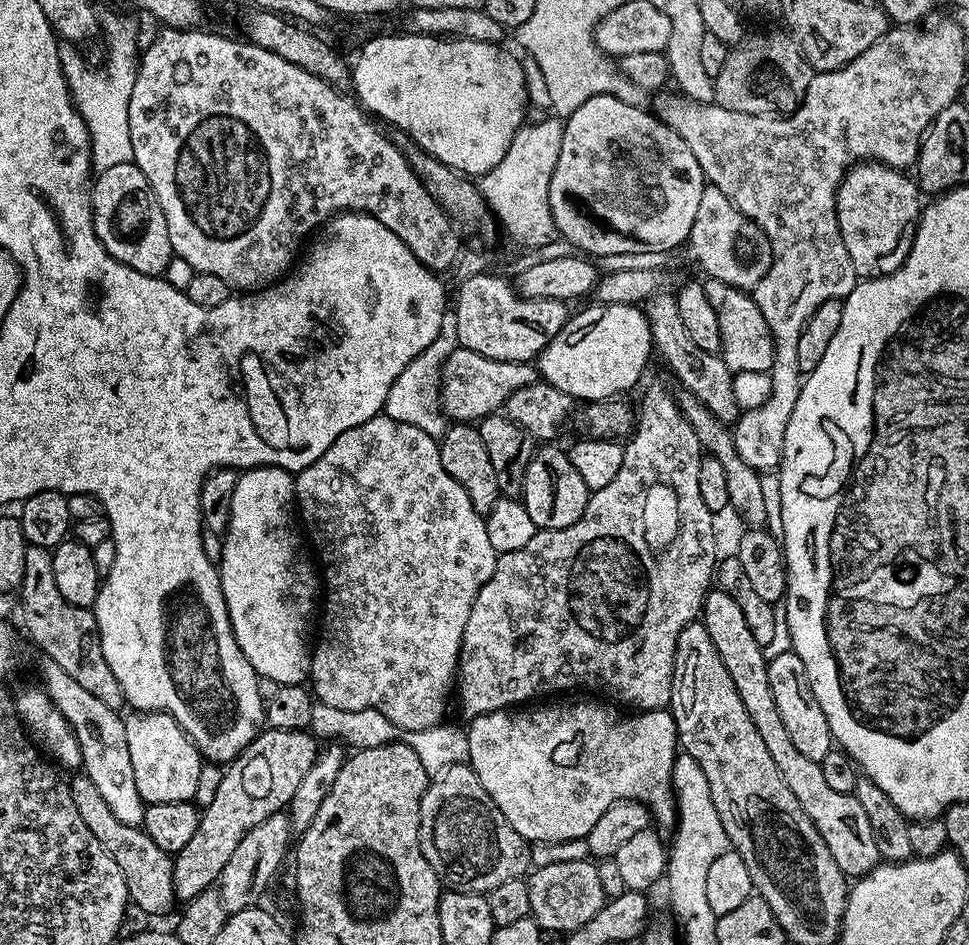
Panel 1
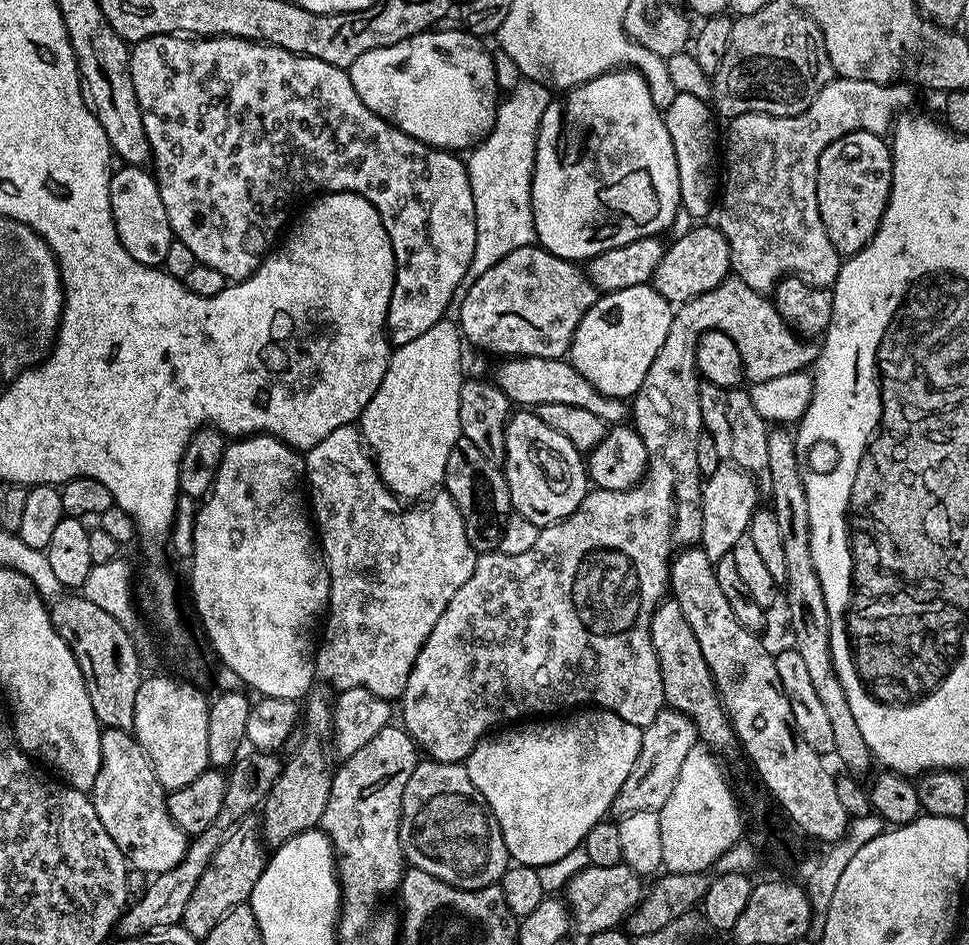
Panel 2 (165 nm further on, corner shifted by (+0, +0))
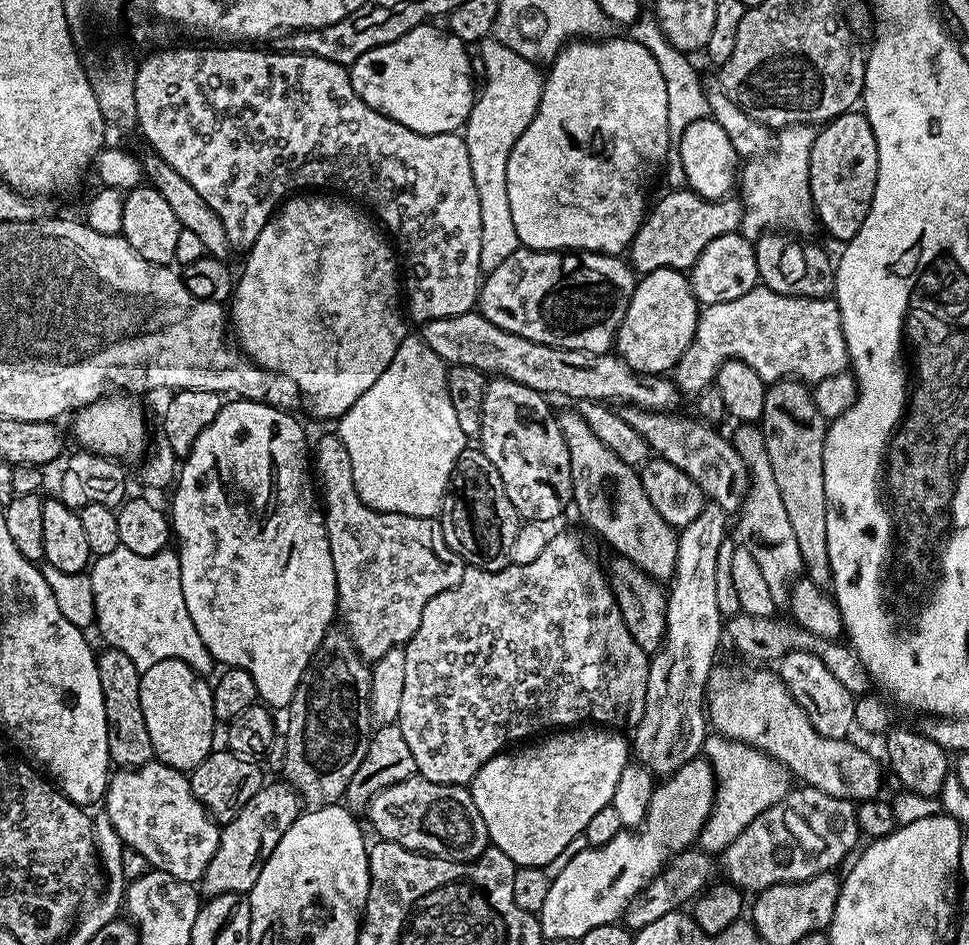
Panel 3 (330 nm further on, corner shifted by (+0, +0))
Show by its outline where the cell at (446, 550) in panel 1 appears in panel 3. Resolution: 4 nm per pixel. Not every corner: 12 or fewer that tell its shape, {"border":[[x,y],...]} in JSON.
{"border":[[339,435],[314,476],[338,616],[364,660],[403,648],[466,565],[439,519],[379,512]]}

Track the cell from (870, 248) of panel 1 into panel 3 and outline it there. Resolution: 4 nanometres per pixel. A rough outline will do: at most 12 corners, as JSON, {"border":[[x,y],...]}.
{"border":[[863,111],[817,131],[816,218],[855,238],[878,182],[878,142]]}

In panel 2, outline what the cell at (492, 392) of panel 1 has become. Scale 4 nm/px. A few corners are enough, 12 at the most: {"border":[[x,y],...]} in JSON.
{"border":[[504,358],[494,383],[513,405],[562,402],[608,426],[625,401],[594,390],[567,359]]}

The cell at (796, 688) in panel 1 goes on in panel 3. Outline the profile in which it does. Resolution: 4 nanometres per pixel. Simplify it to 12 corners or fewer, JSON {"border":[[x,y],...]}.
{"border":[[812,653],[778,661],[780,681],[826,738],[843,740],[858,704]]}

